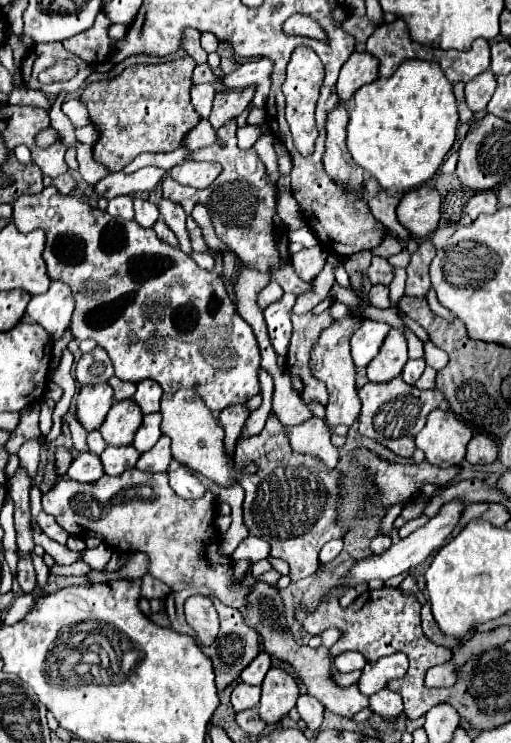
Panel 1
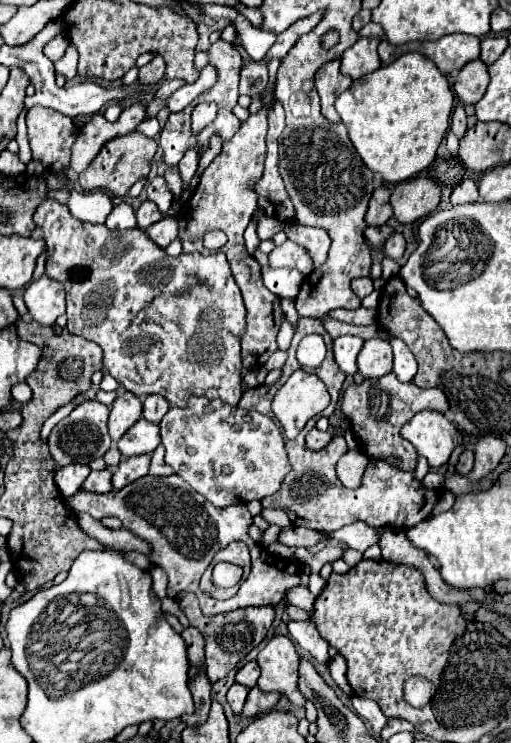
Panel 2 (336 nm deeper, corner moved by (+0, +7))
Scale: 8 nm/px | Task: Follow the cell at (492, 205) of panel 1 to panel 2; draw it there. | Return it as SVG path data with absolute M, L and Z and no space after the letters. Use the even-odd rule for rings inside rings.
M474 180L460 182L450 194L450 202L452 204L466 204L466 202L476 202L476 200L478 200L478 190L476 190L476 182Z

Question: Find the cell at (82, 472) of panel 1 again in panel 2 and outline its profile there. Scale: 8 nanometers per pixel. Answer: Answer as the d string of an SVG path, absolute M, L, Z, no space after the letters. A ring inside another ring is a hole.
M70 464L70 466L58 468L56 486L58 486L60 494L64 498L74 496L82 488L82 484L84 484L88 474L90 474L90 468L86 464Z

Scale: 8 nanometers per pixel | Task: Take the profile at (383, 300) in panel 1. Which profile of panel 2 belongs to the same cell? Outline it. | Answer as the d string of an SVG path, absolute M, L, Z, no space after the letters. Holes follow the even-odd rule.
M354 278L352 280L352 290L358 298L364 298L368 296L374 288L372 288L372 278Z

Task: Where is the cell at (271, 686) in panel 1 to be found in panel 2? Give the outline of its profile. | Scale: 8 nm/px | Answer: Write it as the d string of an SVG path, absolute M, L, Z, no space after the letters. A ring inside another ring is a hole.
M274 636L258 654L258 666L262 670L258 686L264 692L280 692L296 706L304 706L306 698L296 692L300 656L288 636Z

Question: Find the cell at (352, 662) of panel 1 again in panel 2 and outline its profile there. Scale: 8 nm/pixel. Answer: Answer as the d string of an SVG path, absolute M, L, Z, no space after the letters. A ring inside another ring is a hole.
M336 654L334 658L330 658L328 668L330 668L330 676L332 676L334 682L340 686L340 690L342 690L346 696L352 696L354 692L352 692L348 680L346 680L346 660L344 660L344 656Z

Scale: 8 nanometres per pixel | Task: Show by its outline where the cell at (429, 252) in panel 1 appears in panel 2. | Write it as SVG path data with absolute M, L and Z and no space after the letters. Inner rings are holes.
M392 232L392 234L388 236L386 244L384 244L386 256L392 258L392 260L400 260L402 254L404 254L404 250L406 250L406 240L404 240L404 236L402 236L400 232Z

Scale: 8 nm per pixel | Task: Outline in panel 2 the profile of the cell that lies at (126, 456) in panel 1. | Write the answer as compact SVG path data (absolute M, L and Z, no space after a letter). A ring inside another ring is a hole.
M106 468L106 470L100 470L100 472L90 472L90 476L88 476L88 478L84 480L84 484L82 484L82 490L96 492L96 494L110 492L110 490L112 490L110 478L112 478L112 472L110 472L108 468Z

